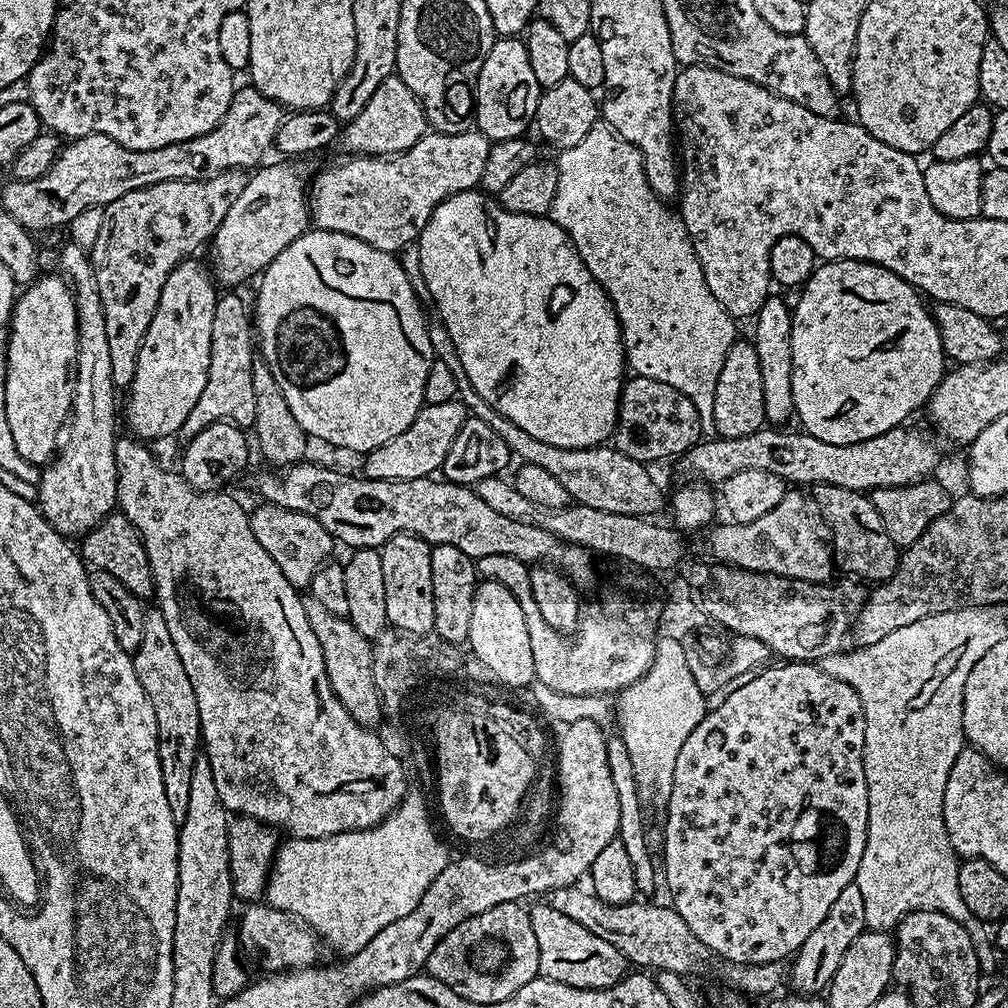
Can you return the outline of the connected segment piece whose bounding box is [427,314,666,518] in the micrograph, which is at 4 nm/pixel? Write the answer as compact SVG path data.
M431 315L428 319L428 333L432 344L433 355L444 362L452 371L456 380L457 397L467 409L469 415L480 422L486 423L505 442L509 453L516 454L518 460L526 464L540 466L554 474L554 478L565 487L569 499L577 504L589 506L590 509L602 510L610 514L623 516L655 517L660 507L665 507L666 492L652 481L649 469L638 463L634 458L622 454L614 446L596 445L590 448L564 448L552 446L531 437L526 430L514 425L508 418L498 414L496 410L470 385L469 378L457 356L457 348L448 339L448 331L439 316Z

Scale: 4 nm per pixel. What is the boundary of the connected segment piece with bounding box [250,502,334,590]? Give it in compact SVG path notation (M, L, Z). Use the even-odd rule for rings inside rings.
M267 502L259 506L261 508L251 509L250 512L254 538L258 538L266 554L270 554L274 562L278 562L278 570L286 574L286 582L290 582L297 590L307 589L317 568L331 557L328 555L334 547L332 536L318 522L314 522L314 518L306 514Z

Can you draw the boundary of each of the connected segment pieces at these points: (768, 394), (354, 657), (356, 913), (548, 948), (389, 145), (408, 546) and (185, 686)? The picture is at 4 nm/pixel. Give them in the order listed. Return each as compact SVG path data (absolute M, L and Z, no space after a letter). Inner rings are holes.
M770 294L764 299L754 317L756 336L753 335L751 341L754 350L758 350L758 366L762 369L762 398L766 402L764 419L768 422L793 419L794 416L792 407L792 367L794 366L794 358L792 357L792 310L784 301L783 295Z
M311 594L303 597L304 609L310 618L310 630L314 630L314 638L318 638L318 646L322 646L322 662L326 662L326 678L330 678L330 686L346 706L346 710L357 722L365 726L376 726L382 719L381 702L378 686L375 684L371 670L372 643L367 636L358 634L347 618L338 614L330 614Z
M415 790L409 791L399 806L373 828L305 840L288 838L285 841L285 844L283 841L277 847L276 859L272 861L266 891L267 903L303 920L327 947L329 944L337 948L340 954L362 950L362 946L366 946L366 942L370 942L370 938L374 938L382 926L390 926L390 922L398 922L398 918L410 914L410 910L422 902L422 894L430 890L430 882L442 874L450 861L450 854L428 821L428 808Z
M552 903L531 905L528 917L534 926L534 938L538 938L538 962L543 979L557 980L575 988L609 988L624 979L624 955L610 946L610 942L602 942L602 938L590 934L590 930L574 922L574 918L566 918Z
M393 74L380 83L378 90L374 90L370 102L366 102L366 110L343 125L342 144L344 140L345 153L348 154L391 156L414 146L414 142L418 142L429 128L420 99L412 93L410 86L406 86L406 82L402 82L400 76Z
M400 532L392 536L378 551L382 558L382 575L386 578L386 618L389 625L411 635L424 636L434 626L434 586L430 574L433 545L422 538Z
M152 606L144 613L142 642L136 652L131 653L134 674L154 706L154 718L158 726L158 762L162 766L162 787L166 789L166 802L170 802L170 814L179 822L186 818L186 805L190 798L190 774L197 756L202 750L198 698L194 698L194 686L186 678L182 658L170 638L166 618L162 618L159 607Z

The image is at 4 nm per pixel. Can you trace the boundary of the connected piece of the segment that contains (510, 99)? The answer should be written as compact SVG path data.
M515 36L498 38L486 62L482 62L482 70L476 79L475 131L493 142L524 136L527 128L533 127L541 91L523 39Z

